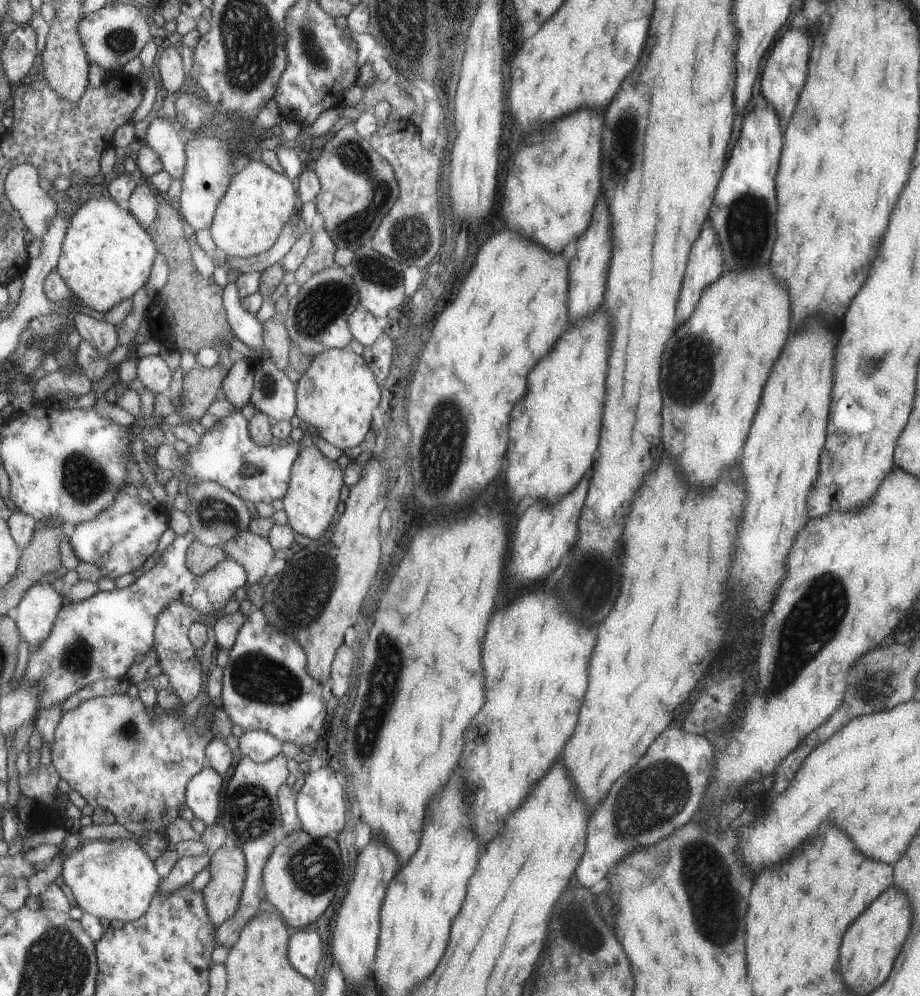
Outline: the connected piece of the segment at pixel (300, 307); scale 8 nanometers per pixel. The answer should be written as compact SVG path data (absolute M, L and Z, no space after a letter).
M332 265L312 278L308 278L300 290L289 299L284 326L291 342L313 359L317 354L329 348L349 348L353 334L350 332L347 320L359 307L359 292L354 284L354 278L348 270Z

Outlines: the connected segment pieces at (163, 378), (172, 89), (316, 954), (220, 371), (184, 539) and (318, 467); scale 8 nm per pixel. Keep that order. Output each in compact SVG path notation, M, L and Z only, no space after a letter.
M160 355L144 356L137 364L137 378L155 394L167 393L172 382L172 373L173 371Z
M166 44L165 50L160 54L156 68L167 92L170 95L178 93L186 79L178 45L172 47Z
M299 929L293 934L290 943L289 961L298 972L302 972L302 976L312 980L322 960L322 952L324 952L324 944L316 932Z
M195 363L193 368L183 378L183 406L178 406L175 411L182 417L182 423L191 425L190 420L196 416L200 418L208 406L218 396L227 370L220 363L211 368Z
M191 530L186 534L176 536L172 543L160 556L158 562L148 571L140 574L130 586L115 588L113 591L99 591L96 595L78 603L66 603L58 614L57 623L54 624L52 636L45 643L31 650L30 662L26 674L19 685L12 685L4 692L18 690L26 684L40 684L42 690L42 702L38 712L44 708L54 708L54 704L66 702L73 694L89 687L90 684L101 679L118 678L126 675L130 667L135 664L134 658L138 654L149 653L156 647L157 619L161 613L178 600L195 608L203 615L216 614L222 610L227 601L235 594L238 587L248 585L248 570L232 558L220 561L215 567L203 575L194 573L187 565L185 557L190 544L196 540Z
M308 430L305 431L304 438L302 438L300 444L302 444L301 454L297 456L297 460L292 466L290 488L282 498L284 512L286 512L288 517L287 523L292 527L294 532L304 534L304 536L308 536L308 538L321 538L322 534L326 532L330 520L334 518L336 508L342 508L341 506L336 506L336 504L340 502L340 492L344 492L342 488L342 470L340 470L337 461L324 457L322 452L314 446L312 436Z

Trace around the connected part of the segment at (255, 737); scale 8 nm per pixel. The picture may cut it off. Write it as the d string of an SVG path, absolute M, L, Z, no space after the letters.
M262 730L244 731L239 738L239 752L257 763L263 763L282 753L283 742Z

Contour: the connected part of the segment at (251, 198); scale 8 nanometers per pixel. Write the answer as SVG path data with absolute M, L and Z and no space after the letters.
M251 160L233 175L228 191L222 196L216 214L213 216L209 230L218 252L229 258L248 258L268 252L280 238L286 222L290 220L296 208L296 198L298 198L298 192L296 192L296 186L292 184L292 178L288 178L288 174L278 174L261 160Z

